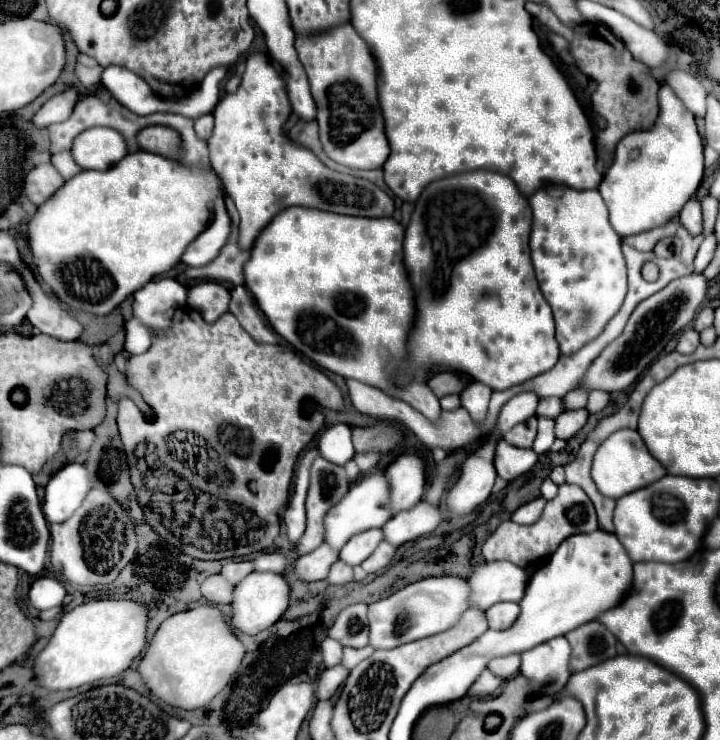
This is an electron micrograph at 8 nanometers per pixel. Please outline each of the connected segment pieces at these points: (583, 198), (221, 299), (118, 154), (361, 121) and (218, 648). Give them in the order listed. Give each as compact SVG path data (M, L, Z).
M548 184L538 192L534 192L528 200L534 214L530 250L536 280L554 312L556 340L560 346L560 354L570 356L602 334L604 326L620 310L626 298L628 280L626 280L626 262L620 250L620 236L612 230L608 222L608 208L598 190L574 190L566 186Z
M216 282L196 284L188 292L188 304L196 308L208 322L214 322L228 310L228 300L230 292Z
M108 126L84 130L76 136L72 156L84 170L106 170L128 154L124 136Z
M344 24L314 36L296 34L296 50L306 68L312 96L318 106L318 126L324 152L350 168L382 168L390 154L384 132L384 116L378 104L376 60L368 44L358 36L352 24Z
M210 604L178 612L162 622L138 666L146 686L160 700L184 710L196 710L222 692L232 680L246 654L244 644L232 632L228 616Z

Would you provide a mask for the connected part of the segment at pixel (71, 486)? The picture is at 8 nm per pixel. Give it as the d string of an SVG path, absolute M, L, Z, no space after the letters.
M72 462L58 470L46 484L46 494L42 502L46 522L60 524L68 520L82 506L90 488L92 484L88 468L84 464Z

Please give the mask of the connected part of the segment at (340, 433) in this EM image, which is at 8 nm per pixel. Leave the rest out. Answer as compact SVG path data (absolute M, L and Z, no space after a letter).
M348 424L328 426L320 434L318 448L326 460L332 460L334 464L346 464L354 456L352 428Z

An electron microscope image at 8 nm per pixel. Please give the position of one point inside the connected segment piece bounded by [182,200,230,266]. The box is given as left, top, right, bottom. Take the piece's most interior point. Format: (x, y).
(207, 247)

